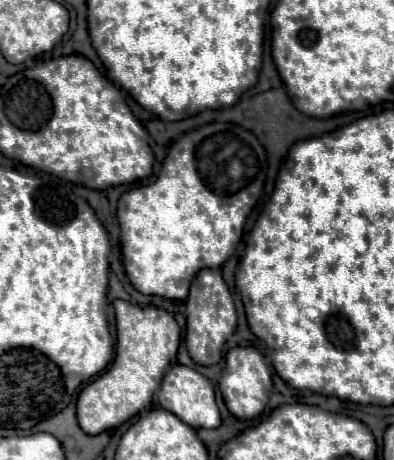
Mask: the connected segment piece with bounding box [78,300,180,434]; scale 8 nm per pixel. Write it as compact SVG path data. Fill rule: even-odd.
M114 300L114 310L118 328L114 364L78 396L78 424L86 434L100 434L118 428L122 422L150 406L180 344L180 328L166 310L154 306L132 306L124 300Z

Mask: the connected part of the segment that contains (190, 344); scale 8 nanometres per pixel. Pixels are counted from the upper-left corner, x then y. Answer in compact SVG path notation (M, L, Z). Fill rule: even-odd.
M200 270L190 286L190 296L186 300L186 348L192 360L200 366L218 364L222 358L222 348L228 336L236 330L236 308L230 290L220 272Z

